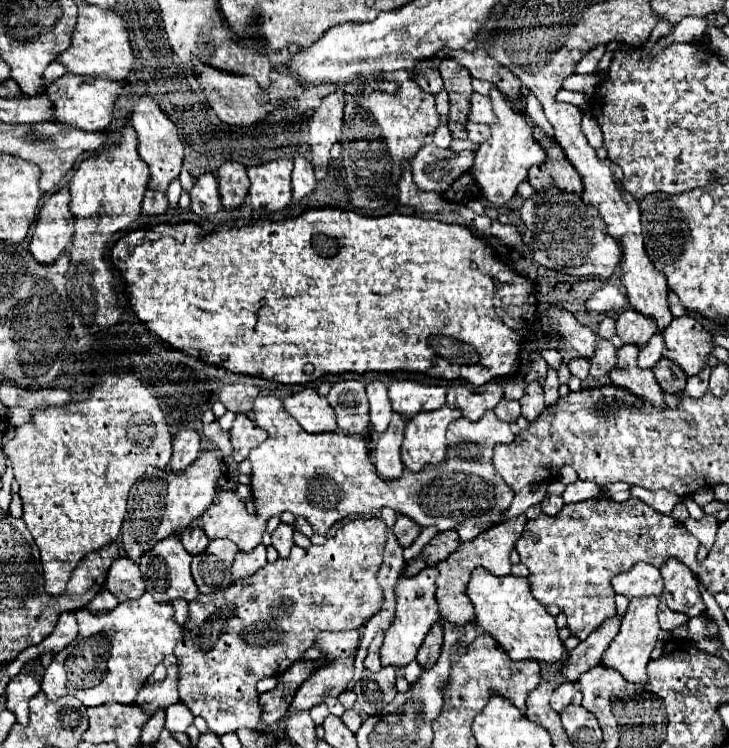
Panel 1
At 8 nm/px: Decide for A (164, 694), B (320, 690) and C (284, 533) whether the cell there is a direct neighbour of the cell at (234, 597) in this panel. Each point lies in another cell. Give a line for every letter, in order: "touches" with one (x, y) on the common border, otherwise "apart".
A: touches (177, 676)
B: touches (334, 631)
C: touches (288, 554)

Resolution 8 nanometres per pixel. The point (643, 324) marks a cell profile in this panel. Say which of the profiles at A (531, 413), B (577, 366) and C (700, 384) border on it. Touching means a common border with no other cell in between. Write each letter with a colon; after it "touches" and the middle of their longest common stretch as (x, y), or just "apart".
A: apart
B: apart
C: apart

